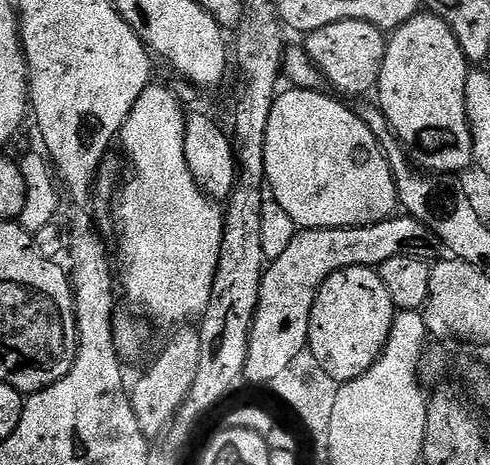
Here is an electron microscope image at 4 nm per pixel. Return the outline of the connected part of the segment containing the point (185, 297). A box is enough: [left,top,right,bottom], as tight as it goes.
[113,85,225,329]

